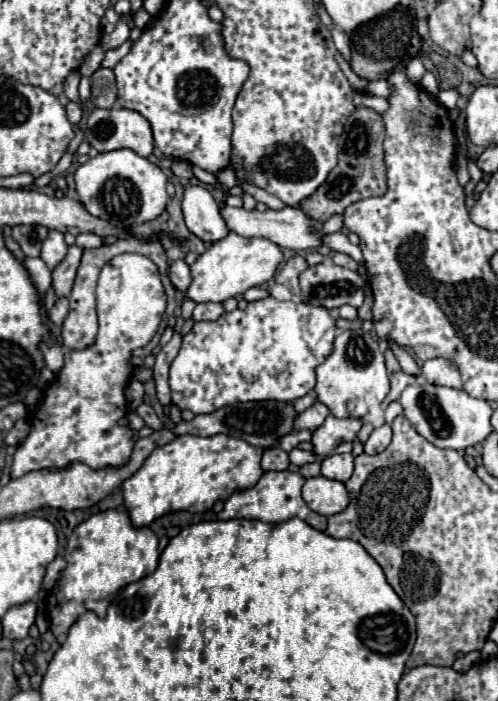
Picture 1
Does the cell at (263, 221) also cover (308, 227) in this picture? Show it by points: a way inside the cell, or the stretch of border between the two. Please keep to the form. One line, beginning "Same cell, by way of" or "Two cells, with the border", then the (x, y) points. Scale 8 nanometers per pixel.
Same cell, by way of (301, 229)

